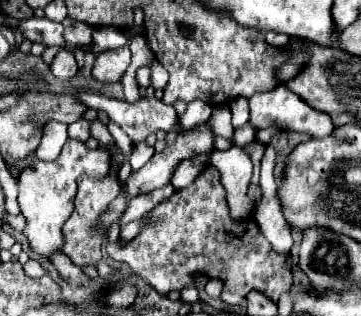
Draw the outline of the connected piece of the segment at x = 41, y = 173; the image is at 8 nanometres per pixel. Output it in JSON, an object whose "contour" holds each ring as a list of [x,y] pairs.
{"contour":[[[68,140],[54,162],[44,162],[36,154],[30,154],[28,160],[32,160],[34,166],[26,166],[18,176],[18,204],[28,224],[24,234],[28,236],[32,250],[48,258],[52,252],[62,248],[62,226],[72,216],[78,176],[88,174],[96,180],[106,178],[110,172],[110,152],[102,146],[92,150],[80,140]]]}

